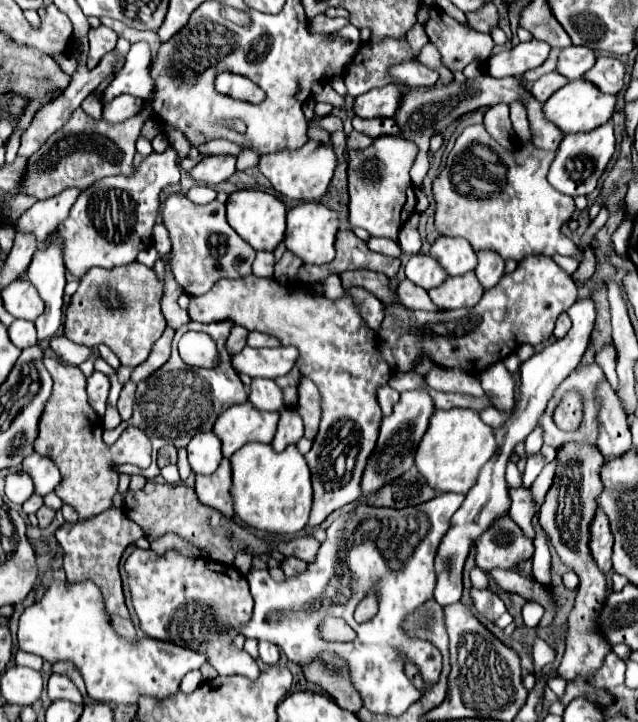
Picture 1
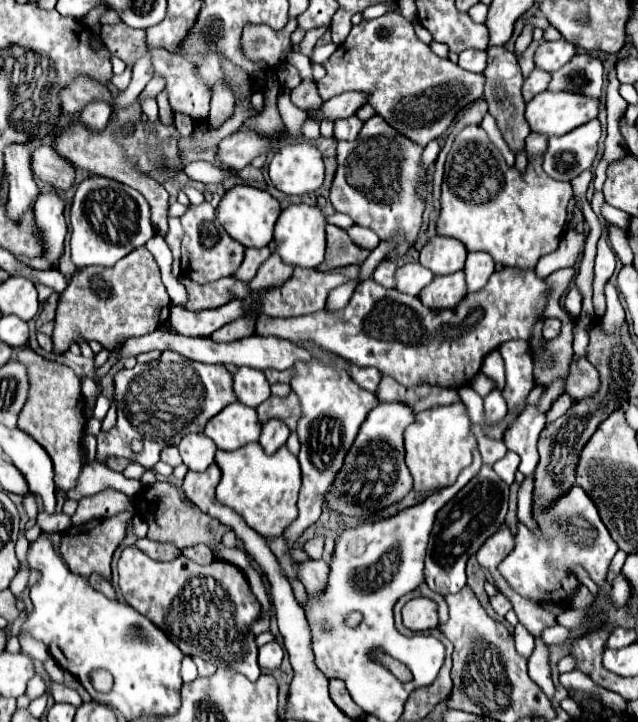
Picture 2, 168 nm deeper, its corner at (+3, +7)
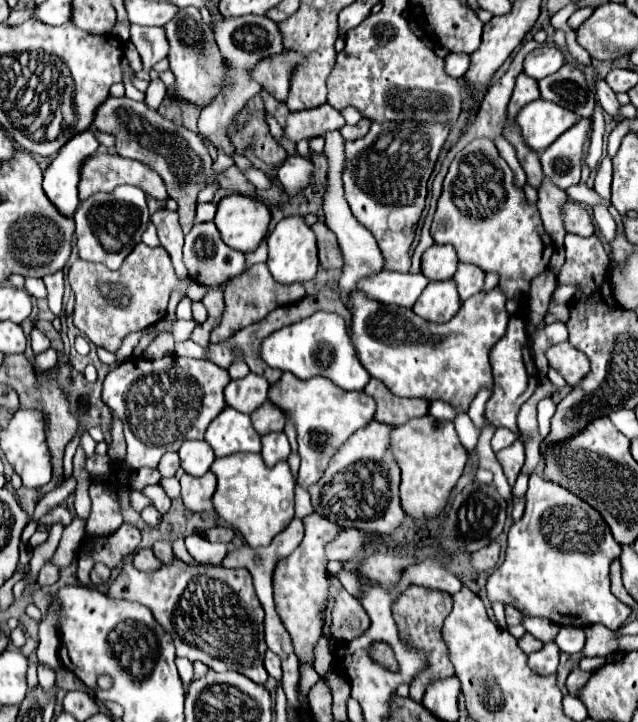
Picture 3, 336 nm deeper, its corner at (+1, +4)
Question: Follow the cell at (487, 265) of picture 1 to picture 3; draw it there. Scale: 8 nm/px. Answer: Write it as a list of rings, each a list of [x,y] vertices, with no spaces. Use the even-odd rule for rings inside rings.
[[[458,264],[454,274],[454,282],[458,286],[460,300],[468,300],[470,296],[478,294],[484,286],[484,272],[474,264]]]

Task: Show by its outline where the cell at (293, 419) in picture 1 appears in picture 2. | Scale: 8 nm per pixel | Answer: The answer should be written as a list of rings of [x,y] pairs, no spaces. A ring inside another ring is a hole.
[[[270,419],[268,423],[262,425],[262,437],[260,437],[260,445],[264,447],[266,453],[274,453],[278,447],[282,447],[286,443],[290,435],[290,429],[284,421],[280,419]]]

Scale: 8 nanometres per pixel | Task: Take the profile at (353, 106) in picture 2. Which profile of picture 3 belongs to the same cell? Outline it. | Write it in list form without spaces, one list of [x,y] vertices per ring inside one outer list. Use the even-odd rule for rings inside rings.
[[[330,104],[292,112],[286,120],[284,132],[292,142],[300,142],[302,138],[324,136],[328,130],[340,130],[344,126],[344,118],[338,110],[330,108]]]

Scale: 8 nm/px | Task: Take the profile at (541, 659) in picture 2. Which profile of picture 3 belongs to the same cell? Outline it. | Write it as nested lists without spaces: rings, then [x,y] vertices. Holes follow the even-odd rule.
[[[546,642],[542,650],[528,654],[528,666],[536,672],[536,674],[556,674],[556,666],[558,666],[558,646],[556,642]]]

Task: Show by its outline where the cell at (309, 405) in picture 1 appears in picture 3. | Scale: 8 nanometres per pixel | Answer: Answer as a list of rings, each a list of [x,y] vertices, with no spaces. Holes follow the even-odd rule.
[[[264,402],[260,408],[256,408],[250,414],[250,418],[260,436],[270,434],[270,432],[282,432],[284,424],[286,424],[284,414],[278,408],[274,408],[274,404],[270,404],[270,402]]]

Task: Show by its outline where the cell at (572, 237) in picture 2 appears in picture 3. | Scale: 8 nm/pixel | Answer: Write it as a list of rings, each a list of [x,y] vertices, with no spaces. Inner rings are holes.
[[[550,270],[542,272],[540,276],[536,276],[532,280],[532,288],[530,288],[530,324],[536,328],[538,324],[544,322],[544,316],[548,312],[548,304],[550,304],[550,296],[556,290],[554,286],[554,274]]]

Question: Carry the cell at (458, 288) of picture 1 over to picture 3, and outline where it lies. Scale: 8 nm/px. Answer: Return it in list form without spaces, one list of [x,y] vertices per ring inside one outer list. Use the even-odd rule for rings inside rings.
[[[444,280],[444,282],[430,282],[424,288],[422,296],[416,300],[412,310],[424,320],[442,324],[450,320],[458,312],[458,308],[460,308],[458,290],[454,288],[452,280]]]

